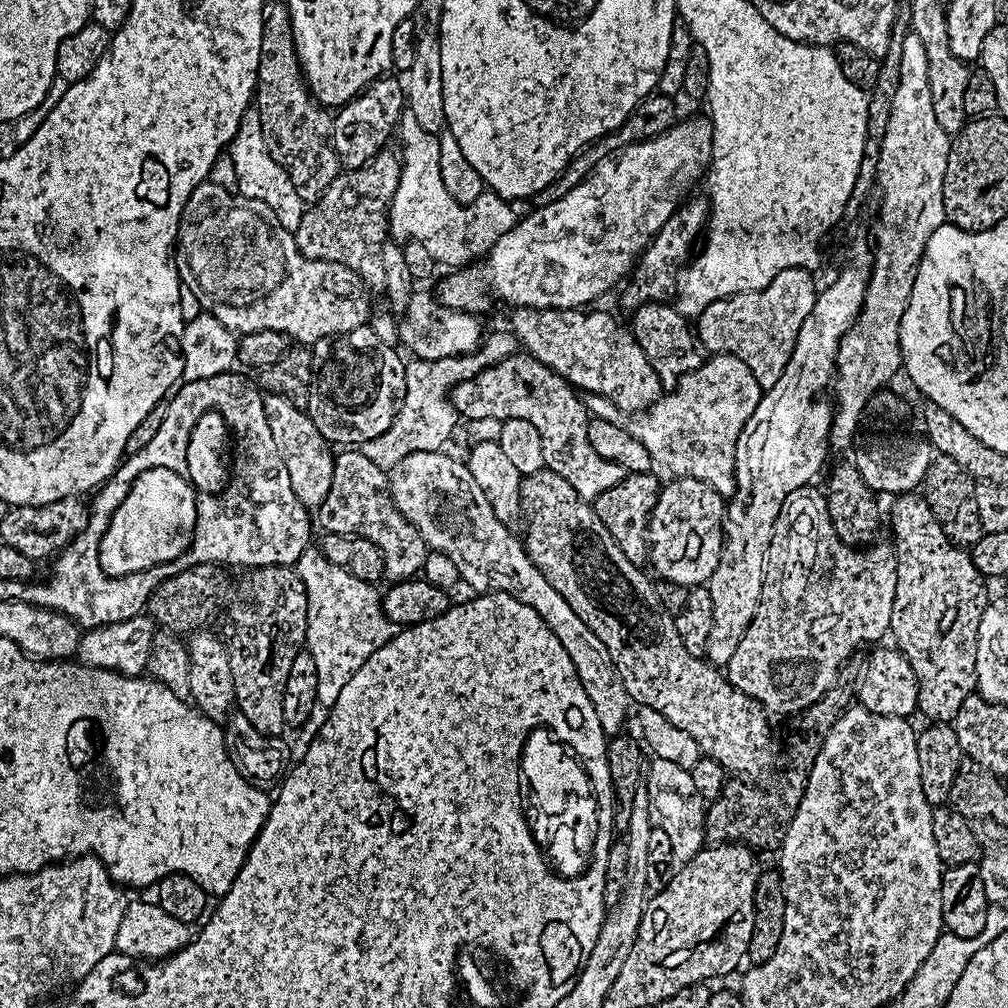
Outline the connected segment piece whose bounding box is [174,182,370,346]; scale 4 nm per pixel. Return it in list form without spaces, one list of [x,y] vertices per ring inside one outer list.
[[[210,183],[199,184],[194,191],[188,196],[188,201],[184,204],[184,209],[180,215],[180,225],[176,235],[176,247],[174,249],[174,259],[176,261],[176,273],[180,276],[180,283],[188,292],[201,304],[203,311],[209,316],[213,316],[222,322],[232,332],[243,334],[253,332],[254,330],[278,330],[286,334],[293,341],[299,342],[304,346],[311,346],[317,340],[324,340],[328,336],[338,336],[341,332],[349,332],[355,328],[363,328],[369,323],[368,320],[368,296],[369,289],[364,287],[364,283],[352,273],[349,268],[341,264],[335,264],[329,260],[307,260],[300,247],[296,244],[296,237],[293,233],[281,228],[279,224],[273,222],[253,201],[247,198],[237,198],[235,195],[228,193],[220,186]]]

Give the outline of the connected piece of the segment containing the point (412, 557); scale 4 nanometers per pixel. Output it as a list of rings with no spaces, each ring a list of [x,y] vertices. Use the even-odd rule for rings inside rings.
[[[340,450],[335,453],[334,456],[334,474],[330,478],[330,494],[326,494],[326,498],[322,503],[320,503],[319,508],[315,509],[314,512],[314,520],[317,525],[321,524],[321,529],[324,532],[333,532],[334,534],[346,534],[347,536],[361,536],[362,538],[366,538],[370,542],[374,542],[374,546],[378,546],[378,550],[382,554],[382,558],[384,559],[384,576],[389,579],[389,581],[395,582],[398,580],[411,580],[413,577],[417,575],[423,569],[424,563],[426,562],[426,558],[428,557],[428,553],[430,551],[428,543],[424,541],[420,537],[421,529],[417,527],[417,525],[412,524],[409,520],[404,517],[399,510],[396,509],[396,503],[392,500],[392,497],[388,491],[388,481],[389,477],[386,475],[385,469],[379,468],[374,464],[374,462],[370,462],[370,459],[366,458],[366,454],[362,450]]]

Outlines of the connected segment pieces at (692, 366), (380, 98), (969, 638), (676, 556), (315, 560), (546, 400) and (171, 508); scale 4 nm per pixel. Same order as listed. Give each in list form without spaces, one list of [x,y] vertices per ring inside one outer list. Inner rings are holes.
[[[644,302],[632,316],[630,331],[632,337],[642,346],[642,354],[654,366],[654,374],[658,374],[661,385],[671,390],[676,387],[677,380],[688,372],[698,370],[706,359],[706,349],[699,335],[690,325],[689,317],[682,315],[671,303]]]
[[[385,74],[373,84],[367,84],[365,88],[352,100],[347,100],[345,104],[340,105],[338,111],[332,118],[332,145],[336,151],[336,156],[340,159],[341,169],[353,172],[359,168],[365,168],[369,162],[377,159],[380,152],[388,144],[388,139],[393,139],[400,123],[400,115],[406,111],[404,102],[404,86],[399,79],[396,80],[392,74]]]
[[[915,491],[895,497],[892,504],[892,520],[896,523],[896,593],[890,636],[895,647],[914,666],[918,678],[918,712],[932,722],[951,722],[956,719],[958,706],[977,691],[976,687],[976,639],[984,609],[990,603],[990,595],[984,589],[985,581],[974,566],[971,555],[963,547],[946,538],[942,526],[934,518],[923,495]]]
[[[681,476],[669,481],[661,487],[652,517],[648,519],[648,547],[651,563],[656,563],[655,575],[689,586],[707,585],[724,549],[725,497],[698,478]]]
[[[309,546],[296,559],[294,567],[306,588],[306,651],[321,674],[362,670],[366,658],[382,650],[402,631],[401,625],[384,613],[377,585],[350,574],[350,570],[342,570],[342,566],[334,566],[334,562],[320,553],[319,547]]]
[[[527,354],[508,356],[490,368],[484,368],[478,375],[462,381],[451,389],[450,399],[457,414],[465,421],[478,418],[496,418],[501,421],[510,418],[523,418],[531,422],[542,434],[542,454],[544,466],[554,474],[562,474],[574,490],[586,501],[594,501],[598,494],[618,486],[625,472],[622,466],[606,462],[590,446],[588,421],[590,411],[583,404],[581,393],[573,388],[563,376],[553,368],[547,368],[542,362]]]
[[[146,464],[146,468],[138,472],[134,487],[126,490],[122,496],[130,498],[124,502],[124,506],[116,506],[110,512],[102,512],[102,508],[98,508],[94,510],[94,514],[86,514],[90,528],[85,528],[88,534],[82,546],[84,552],[80,554],[84,568],[92,564],[98,576],[104,576],[106,582],[114,582],[114,584],[120,582],[124,584],[128,572],[145,572],[168,562],[174,562],[186,547],[186,536],[185,534],[183,536],[184,520],[193,519],[198,503],[193,489],[179,475],[166,471],[164,466],[150,466],[150,464]]]

